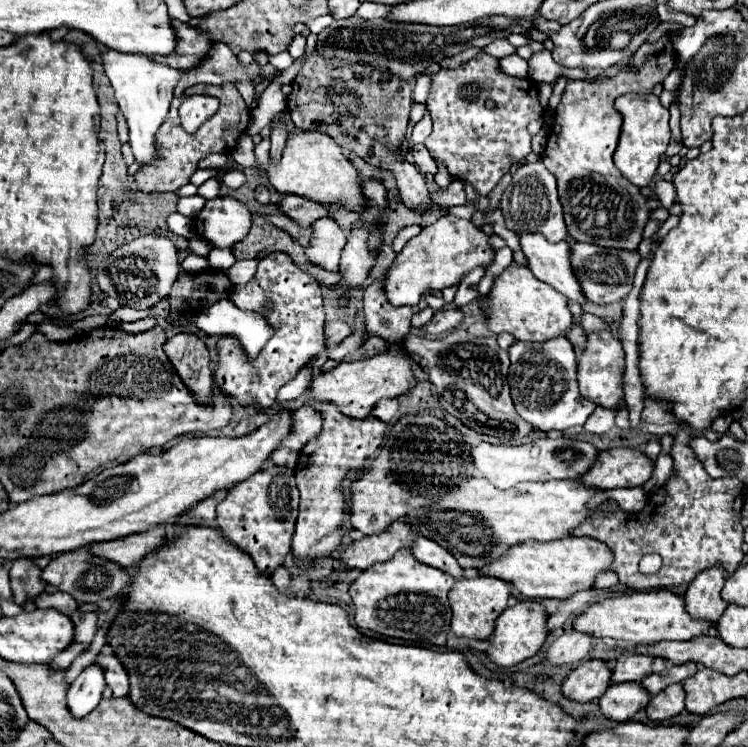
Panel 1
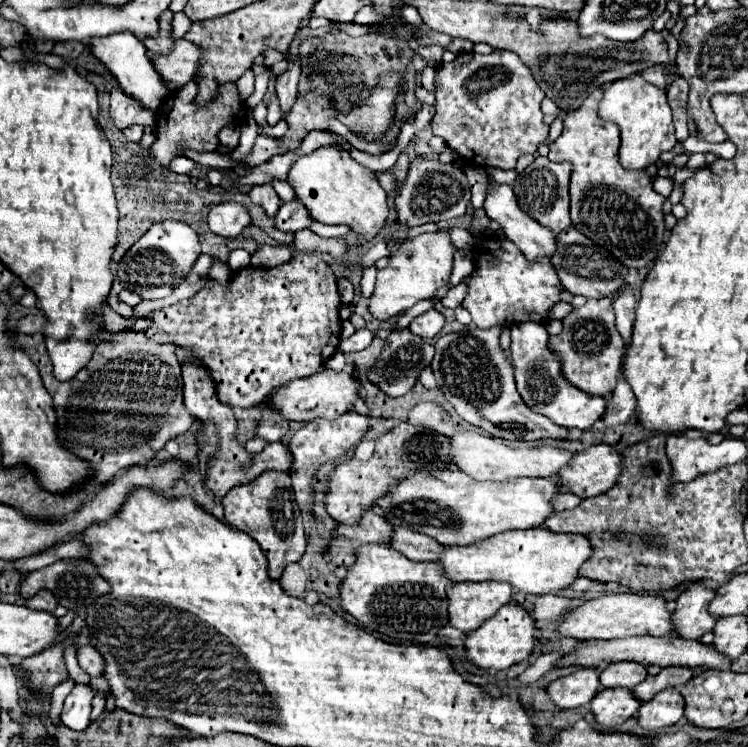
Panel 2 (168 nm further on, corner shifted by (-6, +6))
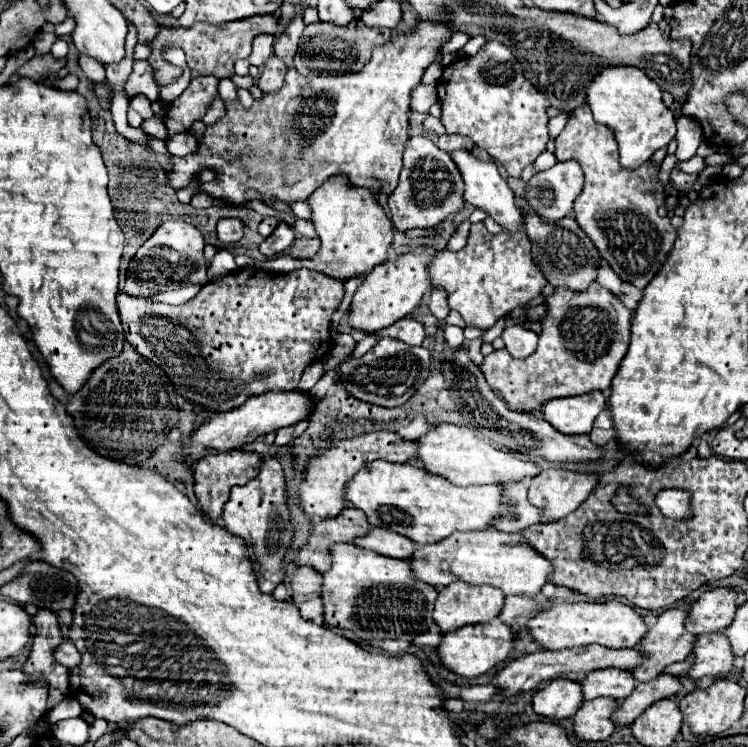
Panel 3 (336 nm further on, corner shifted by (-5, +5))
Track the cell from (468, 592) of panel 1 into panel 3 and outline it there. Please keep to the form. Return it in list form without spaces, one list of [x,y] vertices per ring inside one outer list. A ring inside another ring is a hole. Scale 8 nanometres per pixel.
[[[462,581],[450,583],[438,591],[434,603],[434,621],[442,633],[464,625],[488,623],[498,617],[504,605],[504,593],[490,585],[470,587]]]

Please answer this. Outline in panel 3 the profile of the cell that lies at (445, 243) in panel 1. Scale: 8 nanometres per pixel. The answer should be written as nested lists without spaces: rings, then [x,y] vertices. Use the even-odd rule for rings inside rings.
[[[416,247],[406,255],[400,255],[396,261],[386,261],[374,267],[356,289],[348,313],[348,325],[352,329],[360,329],[368,335],[374,335],[380,329],[394,325],[398,319],[410,315],[420,303],[422,295],[432,289],[428,275],[428,261],[434,255],[434,247]]]

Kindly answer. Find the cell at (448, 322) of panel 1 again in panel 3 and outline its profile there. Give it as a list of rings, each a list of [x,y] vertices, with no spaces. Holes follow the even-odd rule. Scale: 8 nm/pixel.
[[[412,315],[408,317],[402,317],[400,321],[396,321],[394,325],[390,325],[388,329],[382,329],[378,333],[380,337],[390,337],[390,339],[398,339],[398,341],[404,341],[406,345],[422,345],[424,341],[424,325],[414,319]]]

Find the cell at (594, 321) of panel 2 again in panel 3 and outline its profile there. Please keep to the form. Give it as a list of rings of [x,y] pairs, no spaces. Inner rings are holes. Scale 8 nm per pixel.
[[[598,281],[586,291],[556,287],[554,293],[546,297],[546,309],[546,317],[540,319],[542,335],[538,349],[530,357],[514,359],[506,349],[496,349],[486,355],[480,365],[490,389],[514,411],[540,413],[542,405],[550,399],[608,389],[628,351],[630,309]]]

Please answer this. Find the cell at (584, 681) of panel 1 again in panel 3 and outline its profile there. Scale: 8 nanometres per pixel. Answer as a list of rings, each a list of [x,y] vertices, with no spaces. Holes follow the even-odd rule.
[[[554,679],[534,693],[532,709],[536,715],[546,719],[570,719],[582,705],[582,701],[580,683]]]

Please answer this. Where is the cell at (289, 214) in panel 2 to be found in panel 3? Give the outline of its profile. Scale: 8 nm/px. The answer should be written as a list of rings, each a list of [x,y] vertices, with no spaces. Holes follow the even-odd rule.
[[[280,223],[278,229],[260,243],[260,253],[264,257],[274,257],[274,255],[280,255],[282,251],[286,251],[292,243],[294,243],[292,229],[286,223]]]

